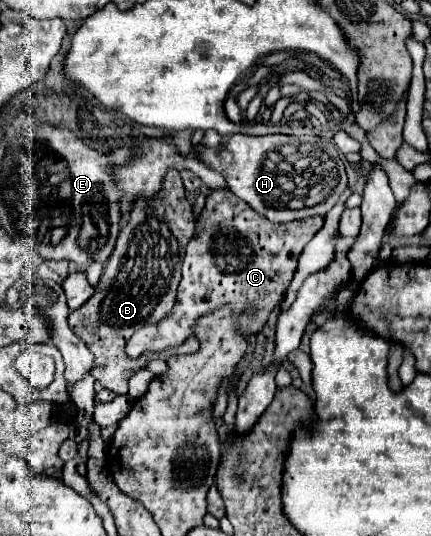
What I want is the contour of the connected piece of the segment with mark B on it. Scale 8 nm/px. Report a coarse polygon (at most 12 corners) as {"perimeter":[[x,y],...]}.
{"perimeter":[[179,171],[133,203],[69,327],[117,395],[175,305],[195,217]]}

